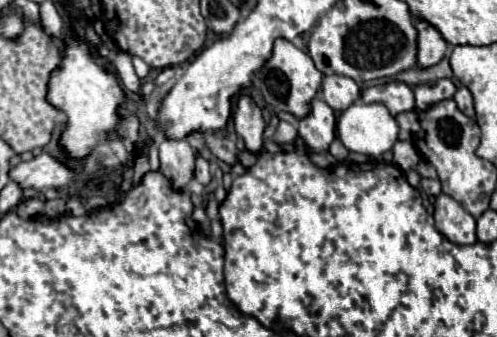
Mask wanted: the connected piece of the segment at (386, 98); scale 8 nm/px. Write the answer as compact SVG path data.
M386 82L366 88L362 102L380 102L390 110L392 116L396 116L400 112L414 110L414 92L404 82Z

